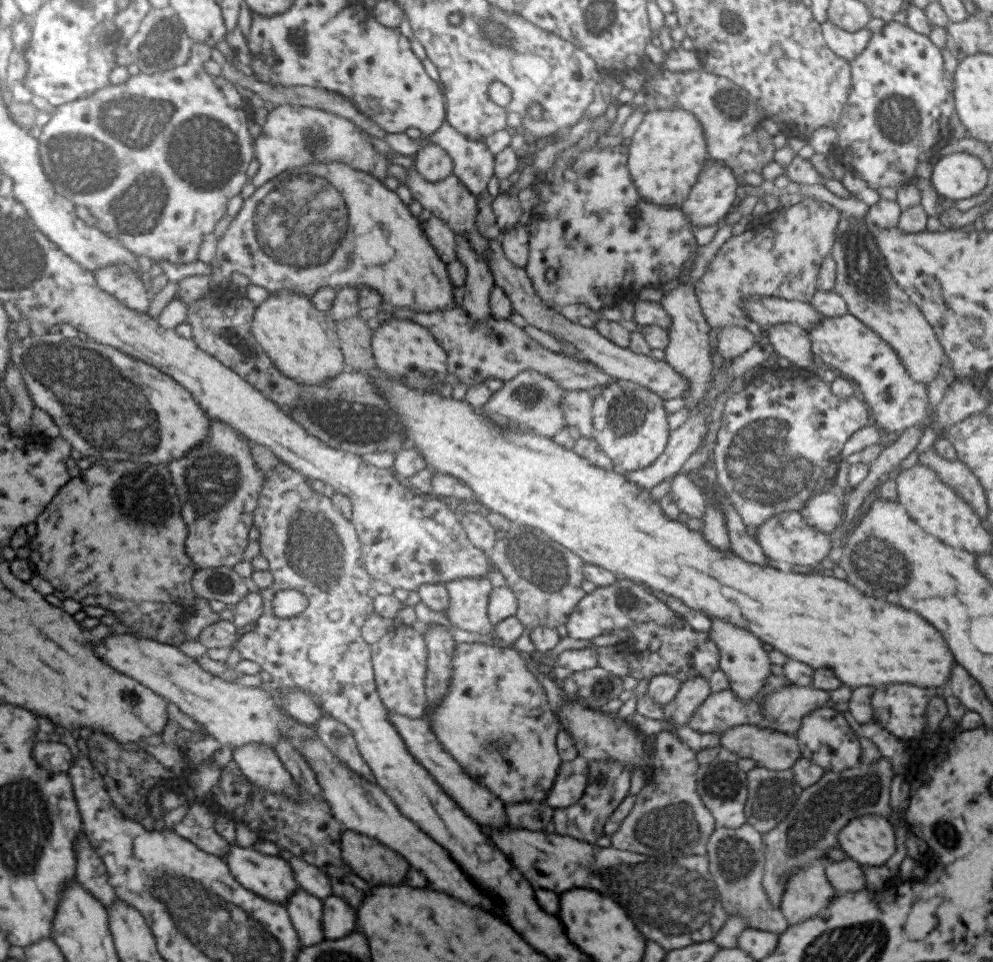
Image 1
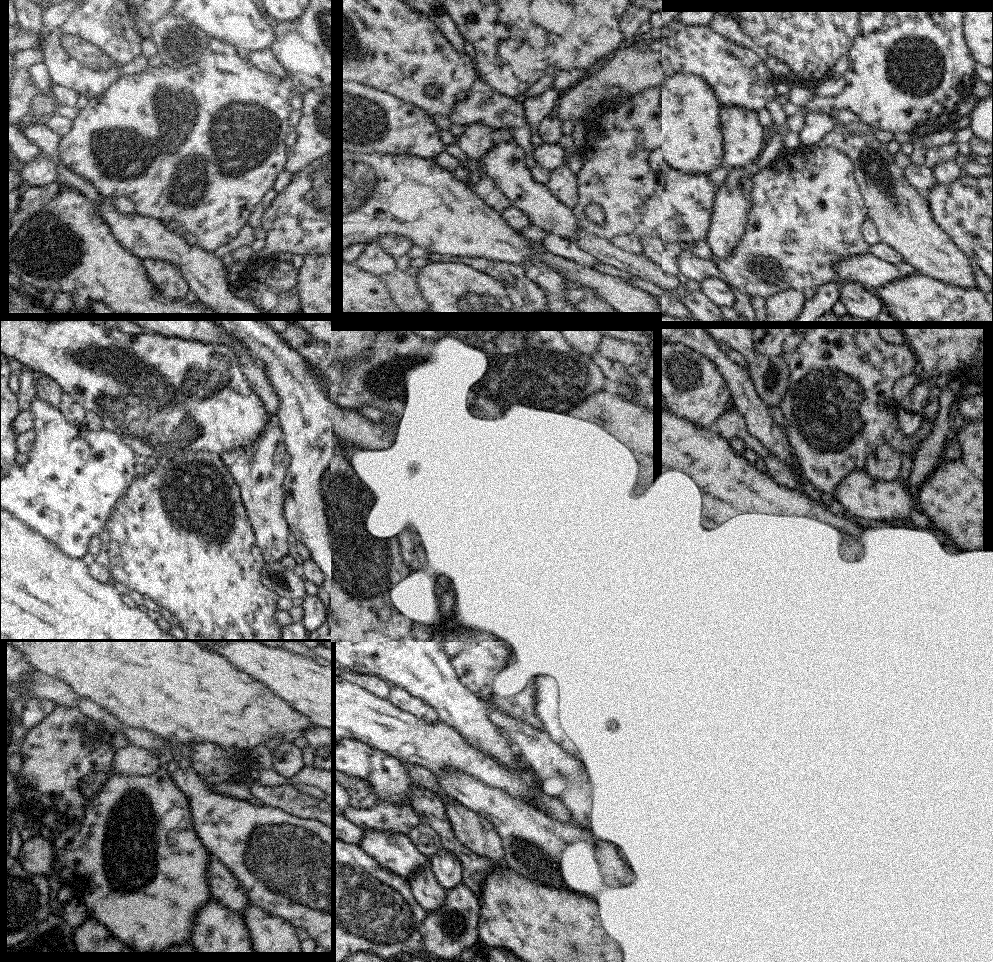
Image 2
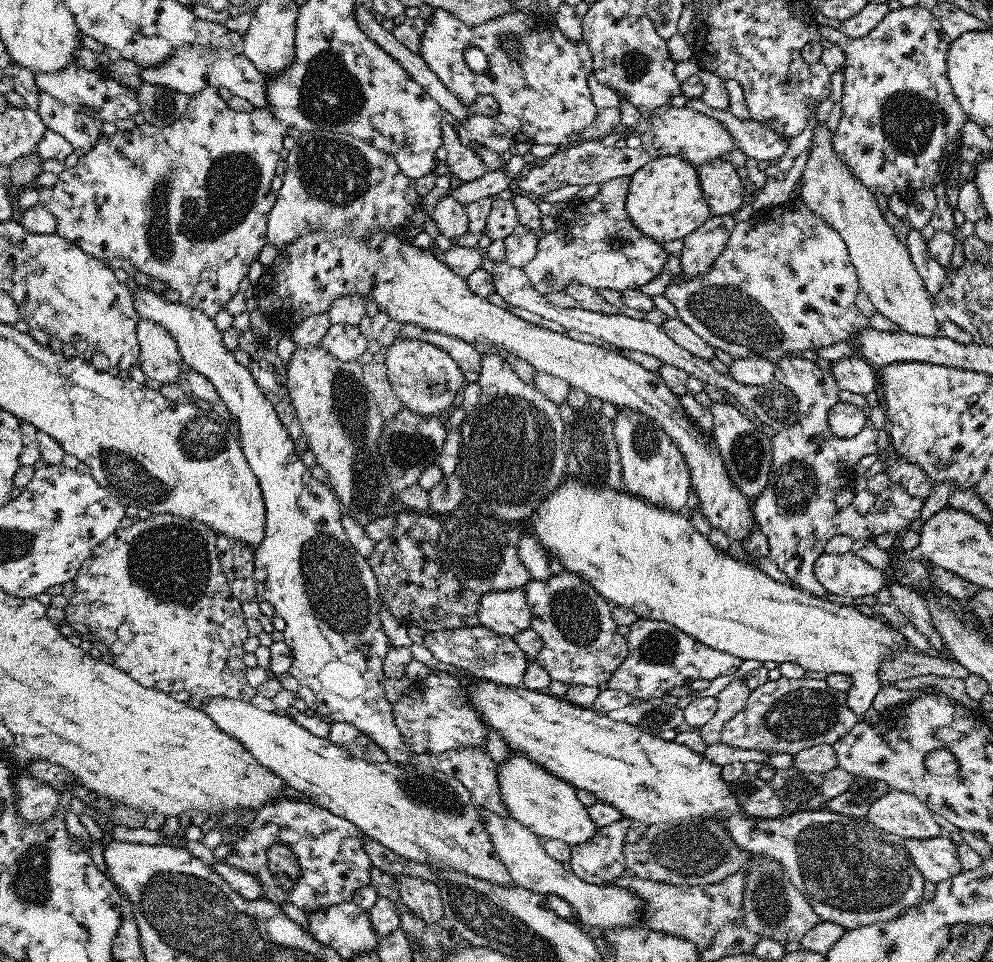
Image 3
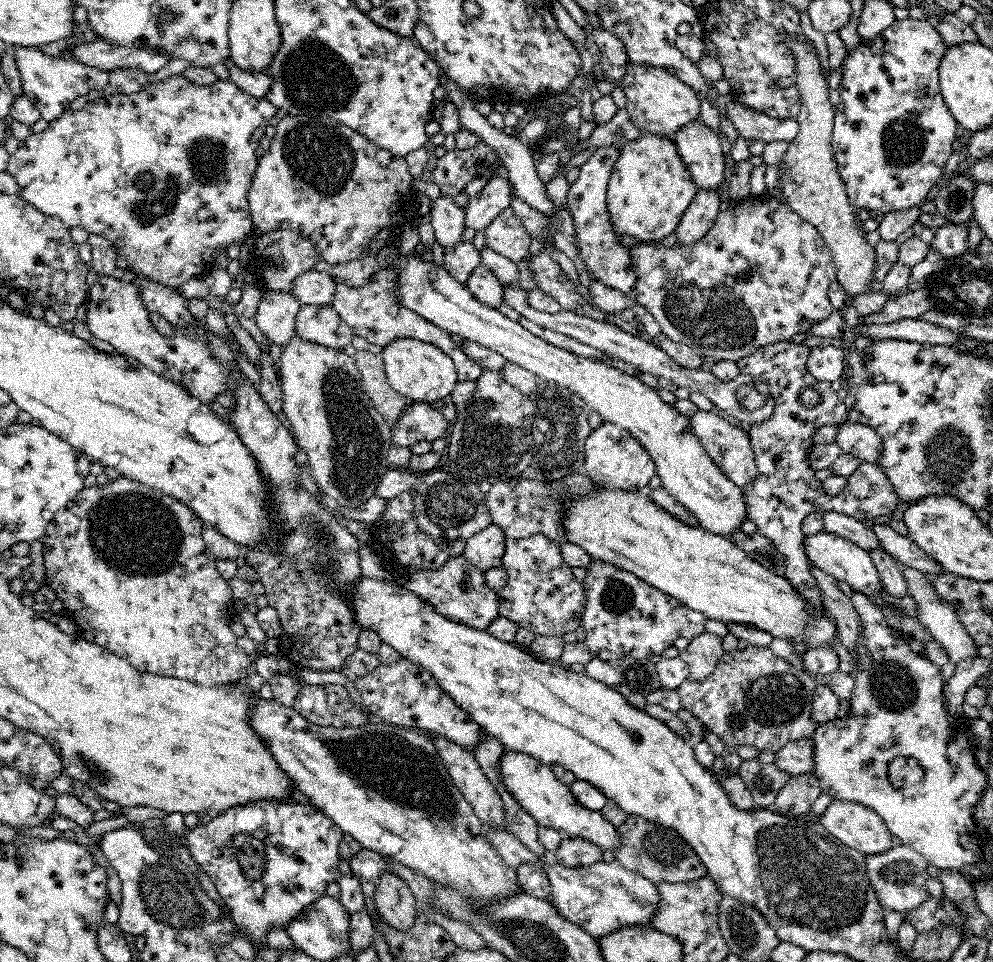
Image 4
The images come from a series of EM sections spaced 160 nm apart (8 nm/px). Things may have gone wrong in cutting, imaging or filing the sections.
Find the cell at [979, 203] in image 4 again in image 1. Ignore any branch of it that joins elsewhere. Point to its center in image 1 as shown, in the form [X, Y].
[957, 176]

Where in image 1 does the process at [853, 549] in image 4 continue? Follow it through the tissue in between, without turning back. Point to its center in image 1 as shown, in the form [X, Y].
[786, 537]

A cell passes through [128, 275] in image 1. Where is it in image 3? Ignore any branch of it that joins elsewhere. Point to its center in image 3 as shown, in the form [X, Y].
[160, 355]

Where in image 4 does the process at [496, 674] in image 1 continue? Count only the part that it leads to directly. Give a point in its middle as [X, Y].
[529, 781]

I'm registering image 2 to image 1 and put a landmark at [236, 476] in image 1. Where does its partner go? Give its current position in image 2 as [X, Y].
[275, 446]

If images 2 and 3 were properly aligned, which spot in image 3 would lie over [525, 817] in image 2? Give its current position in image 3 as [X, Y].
[466, 870]

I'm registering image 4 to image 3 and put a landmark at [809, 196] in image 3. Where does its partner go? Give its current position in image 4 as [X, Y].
[794, 189]

